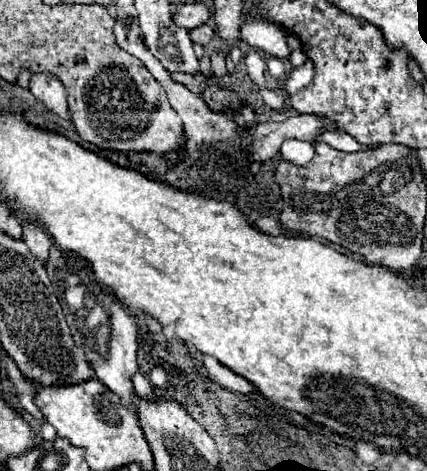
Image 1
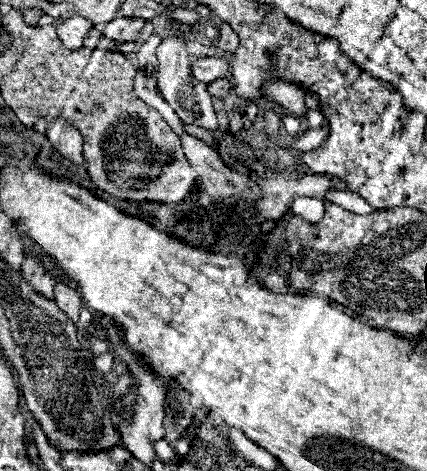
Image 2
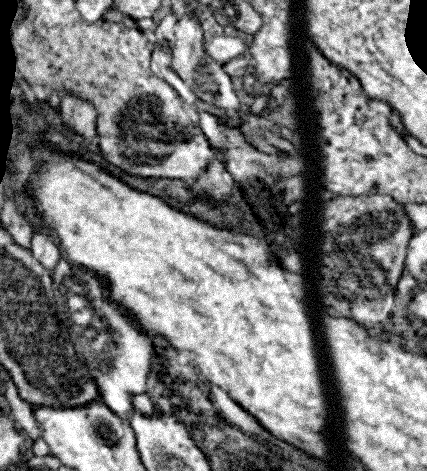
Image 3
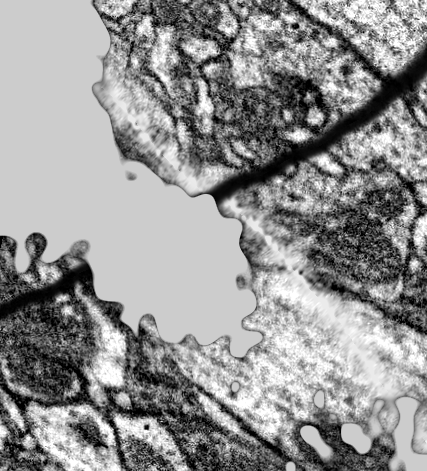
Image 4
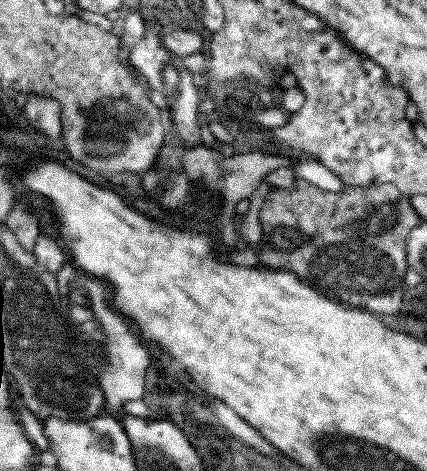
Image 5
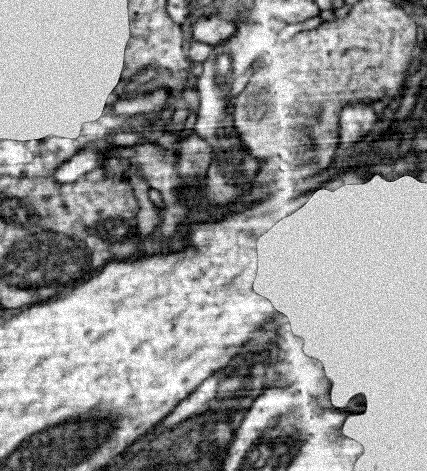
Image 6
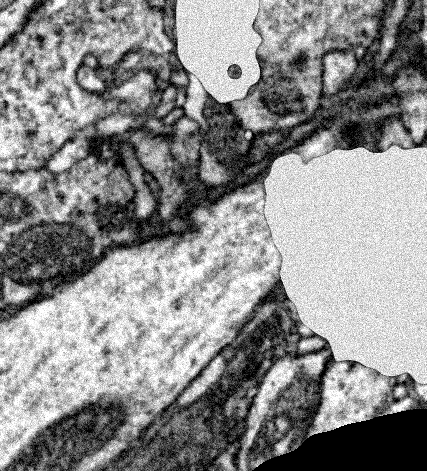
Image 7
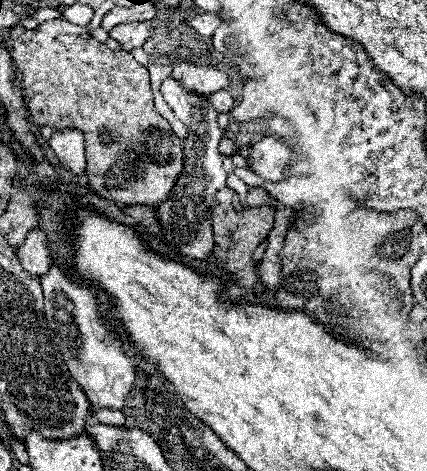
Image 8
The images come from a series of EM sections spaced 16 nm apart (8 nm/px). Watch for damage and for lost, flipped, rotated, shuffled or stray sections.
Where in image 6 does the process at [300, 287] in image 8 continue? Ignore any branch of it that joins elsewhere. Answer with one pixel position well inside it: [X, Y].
[48, 235]

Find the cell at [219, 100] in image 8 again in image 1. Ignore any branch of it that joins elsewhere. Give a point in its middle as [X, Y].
[202, 35]

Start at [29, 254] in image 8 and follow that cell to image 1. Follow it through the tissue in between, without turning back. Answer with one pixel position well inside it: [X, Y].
[36, 237]

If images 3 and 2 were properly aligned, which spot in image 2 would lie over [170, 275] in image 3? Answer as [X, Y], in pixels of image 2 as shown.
[155, 299]

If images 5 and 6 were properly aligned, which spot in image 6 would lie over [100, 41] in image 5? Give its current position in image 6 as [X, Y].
[294, 49]

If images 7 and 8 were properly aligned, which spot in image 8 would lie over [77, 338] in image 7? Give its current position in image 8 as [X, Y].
[344, 401]

